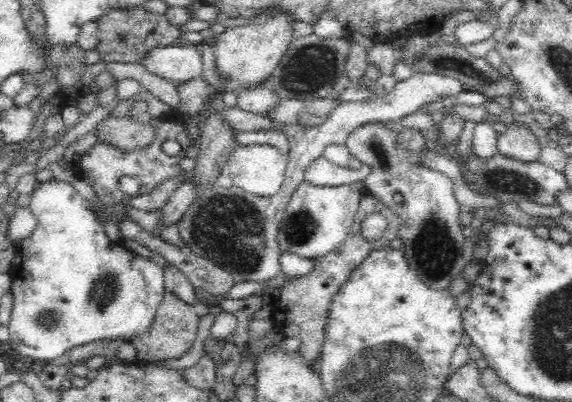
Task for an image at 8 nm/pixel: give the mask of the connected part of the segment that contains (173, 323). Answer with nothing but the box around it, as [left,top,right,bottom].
[129,291,199,364]

